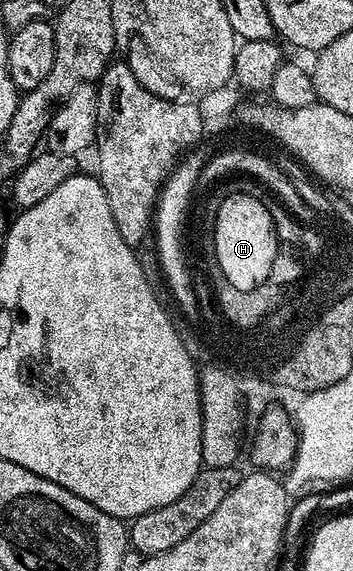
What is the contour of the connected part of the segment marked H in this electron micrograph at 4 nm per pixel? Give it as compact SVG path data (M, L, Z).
M238 193L218 211L218 265L224 266L226 281L236 283L236 287L247 289L257 283L267 273L272 260L272 235L275 225L269 220L267 209L256 197L243 199Z

